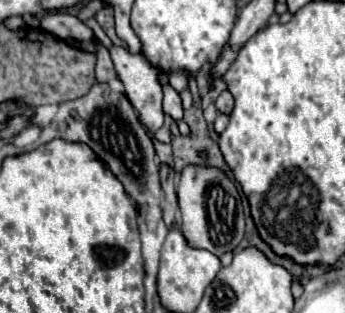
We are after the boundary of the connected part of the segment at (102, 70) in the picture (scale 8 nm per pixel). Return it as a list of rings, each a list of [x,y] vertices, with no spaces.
[[[85,43],[83,49],[97,51],[97,81],[109,81],[109,79],[117,77],[111,55],[109,55],[109,51],[105,47],[93,47],[91,43]]]

